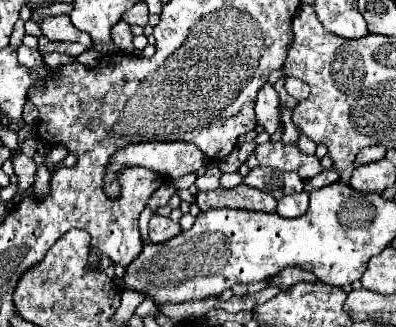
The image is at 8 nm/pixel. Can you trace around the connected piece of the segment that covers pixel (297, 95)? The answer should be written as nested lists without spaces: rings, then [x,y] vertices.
[[[287,78],[285,82],[285,90],[295,98],[295,100],[305,100],[309,96],[309,84],[305,84],[303,80],[297,78]]]

